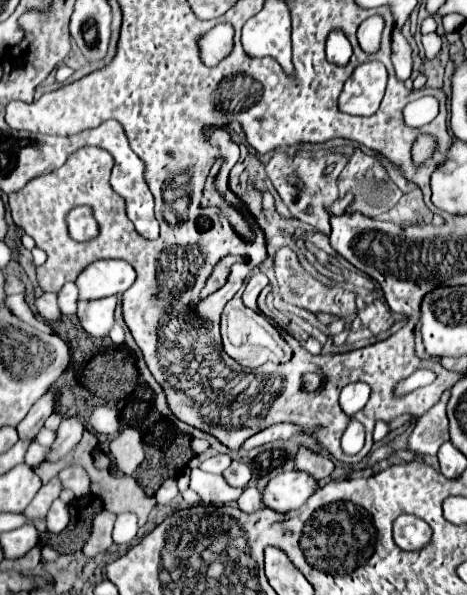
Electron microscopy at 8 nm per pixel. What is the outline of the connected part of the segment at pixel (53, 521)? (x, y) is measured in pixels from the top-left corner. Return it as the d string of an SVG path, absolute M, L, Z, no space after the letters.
M54 501L48 515L46 515L46 521L48 521L48 531L50 533L60 533L70 523L68 507L62 501Z

